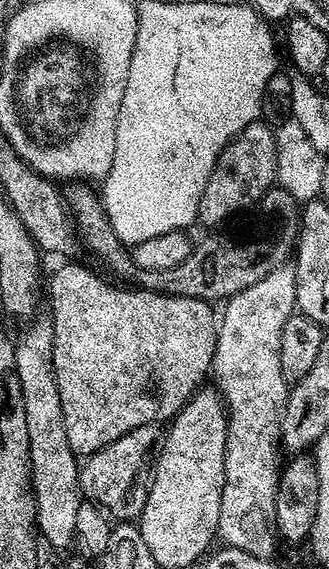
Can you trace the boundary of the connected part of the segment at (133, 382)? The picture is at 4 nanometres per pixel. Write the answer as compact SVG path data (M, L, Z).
M63 263L67 265L61 265L57 270L53 273L53 278L48 278L47 281L47 289L49 285L49 309L48 312L51 314L51 318L53 320L53 329L54 329L54 375L55 375L55 383L58 384L59 391L59 400L62 403L62 411L63 411L63 420L65 426L67 426L67 443L70 444L71 451L76 454L78 458L86 459L92 456L93 453L97 453L101 448L107 447L108 444L115 443L120 436L123 436L124 433L131 431L133 428L143 427L144 425L152 425L156 426L159 421L162 423L168 422L170 419L176 417L177 412L184 407L184 405L190 401L191 398L195 394L197 394L197 390L202 388L206 384L207 378L210 376L212 367L213 367L213 356L215 355L215 351L217 350L217 326L219 324L218 318L213 317L213 309L214 306L207 301L200 301L199 299L195 299L194 297L175 297L172 292L169 291L154 291L151 289L146 289L144 287L122 287L120 284L114 283L112 280L104 281L103 278L100 277L97 273L92 273L89 269L84 269L81 265L73 265L77 263Z

